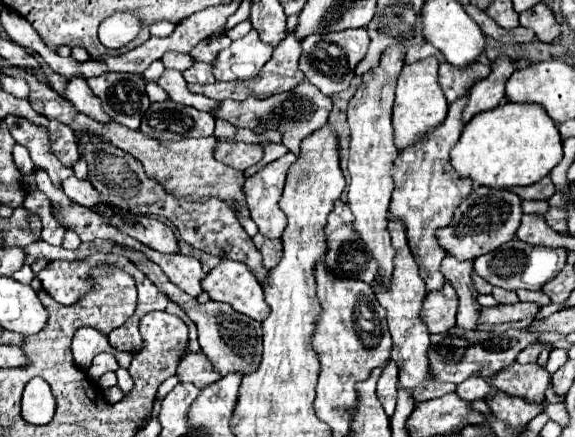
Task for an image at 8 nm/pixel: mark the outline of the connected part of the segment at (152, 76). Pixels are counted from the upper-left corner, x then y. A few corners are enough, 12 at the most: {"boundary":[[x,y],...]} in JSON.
{"boundary":[[161,61],[153,63],[143,71],[147,81],[157,81],[165,71]]}

